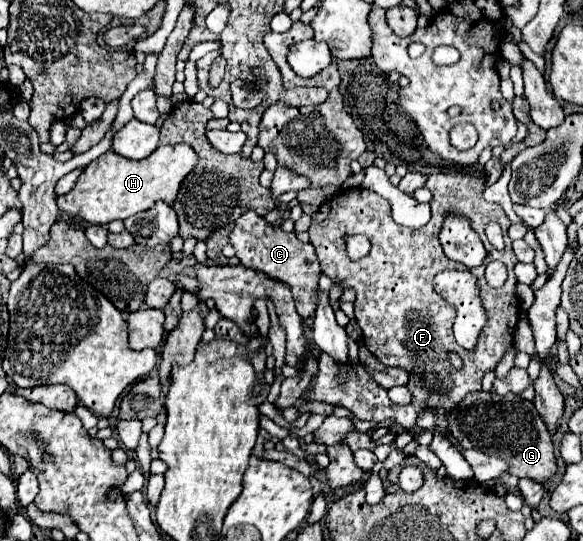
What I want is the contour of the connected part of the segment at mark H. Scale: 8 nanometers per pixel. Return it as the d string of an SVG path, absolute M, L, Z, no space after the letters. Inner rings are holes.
M185 143L157 147L149 157L141 161L131 161L113 151L107 151L83 169L69 193L57 197L57 205L61 211L81 217L93 225L107 225L113 219L123 221L135 213L147 211L157 201L173 205L173 199L181 187L181 179L185 179L185 175L189 175L195 165L197 153Z

